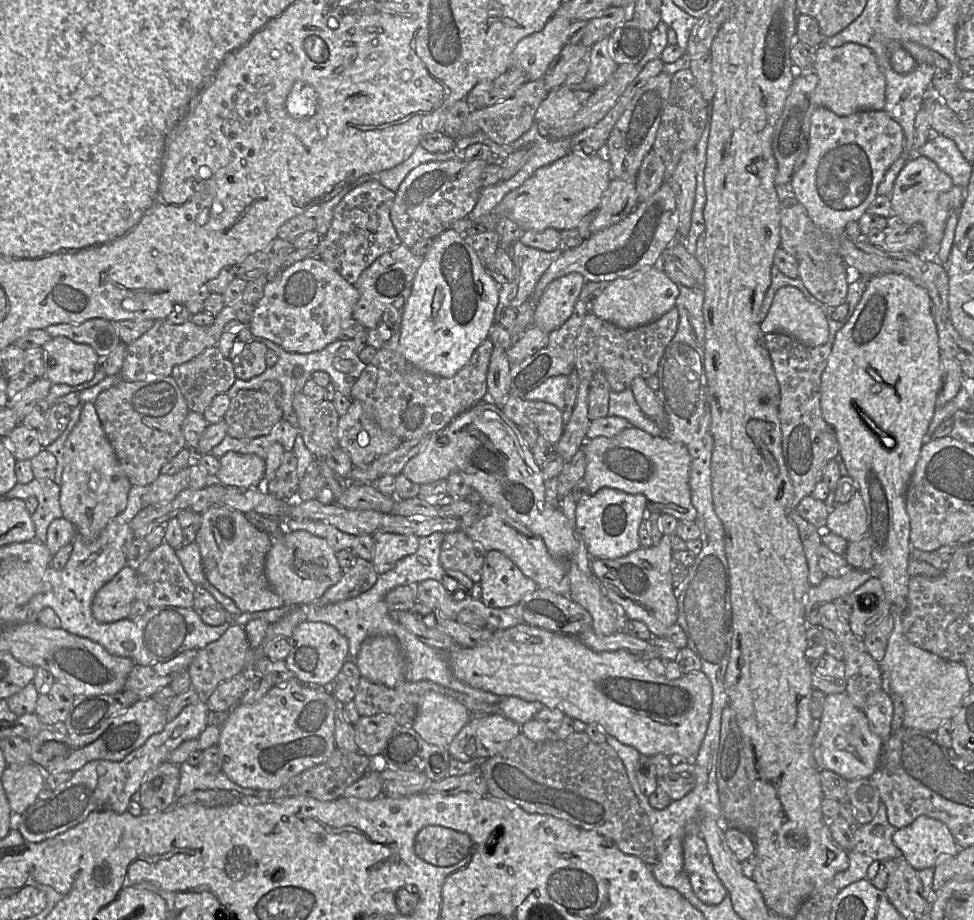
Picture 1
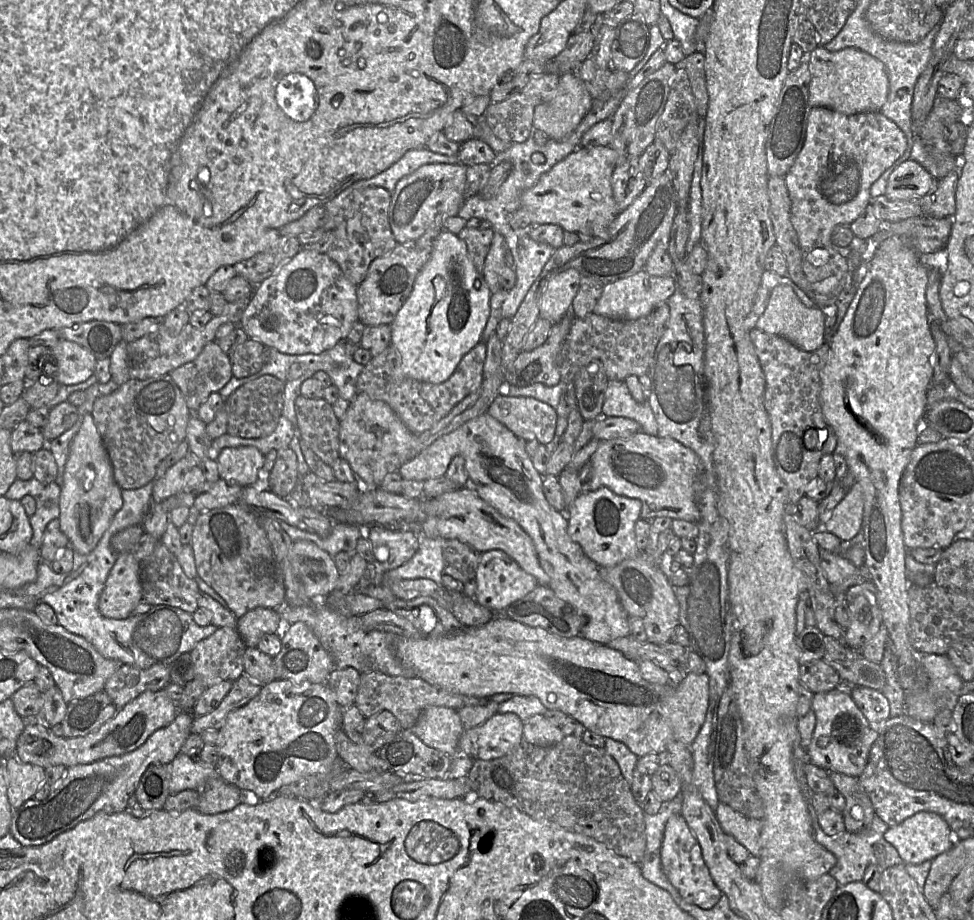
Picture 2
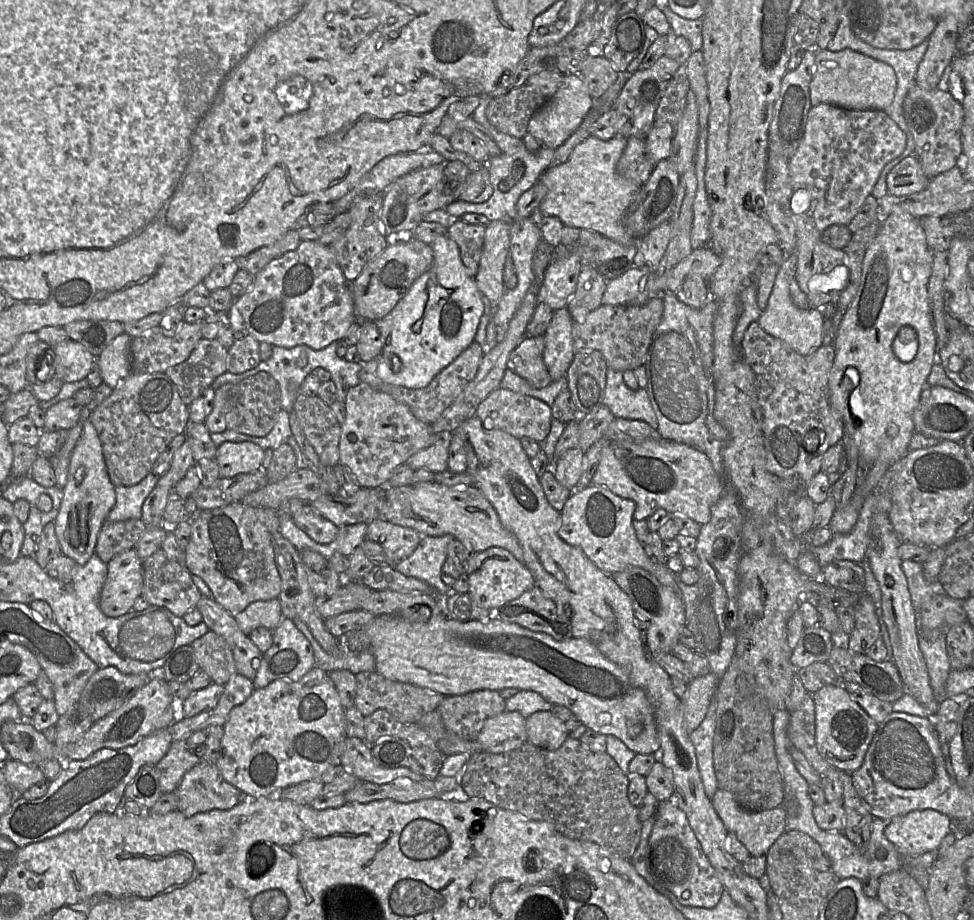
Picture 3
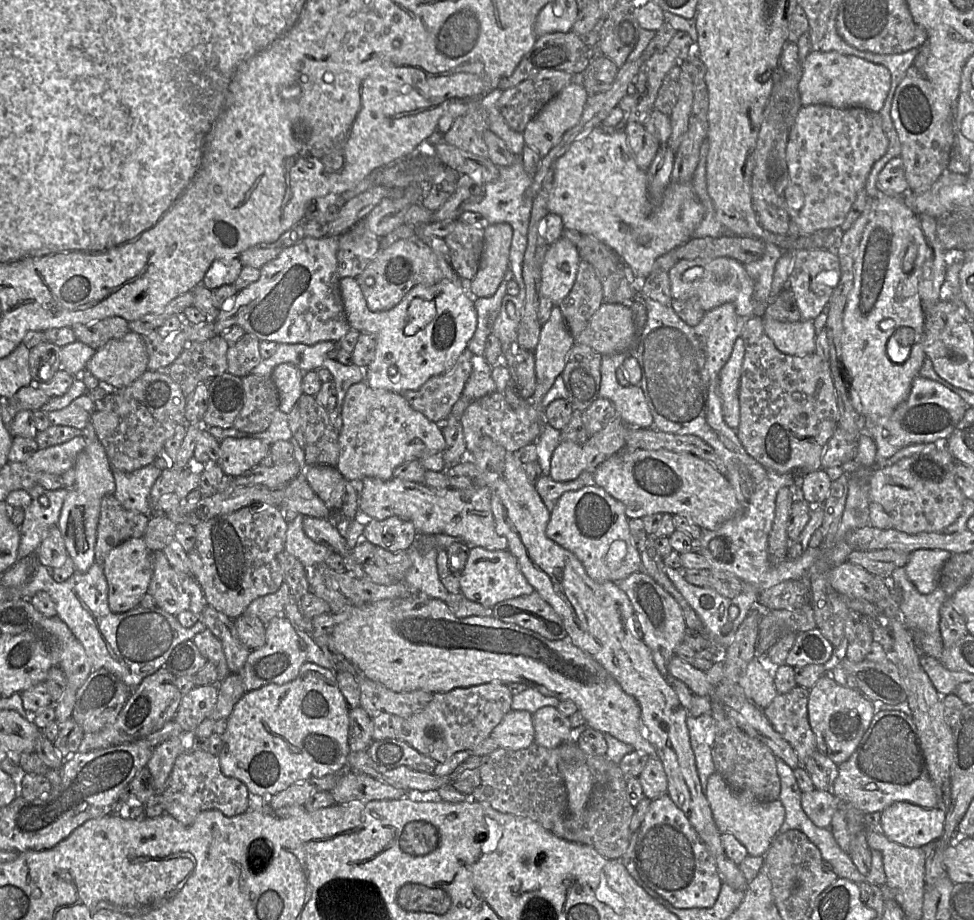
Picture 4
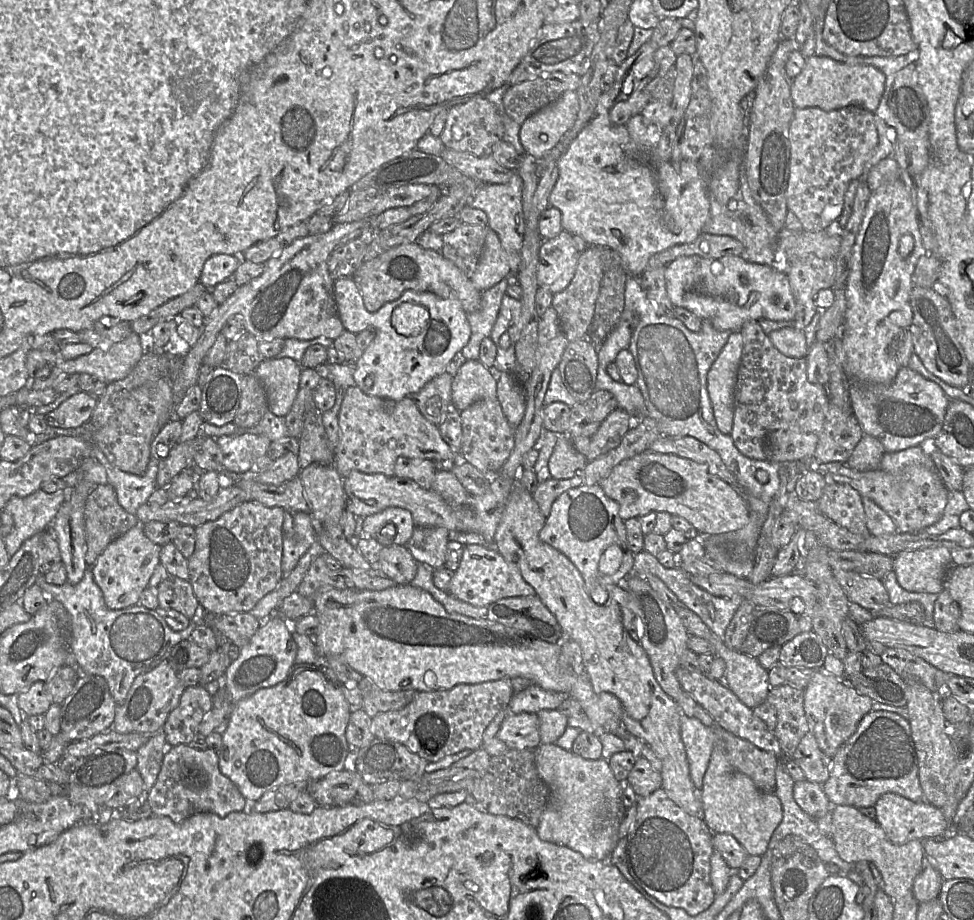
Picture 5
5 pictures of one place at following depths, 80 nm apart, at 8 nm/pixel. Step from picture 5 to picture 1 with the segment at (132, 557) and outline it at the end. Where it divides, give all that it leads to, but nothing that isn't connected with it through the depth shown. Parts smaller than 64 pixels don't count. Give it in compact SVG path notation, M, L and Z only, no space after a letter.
M126 565L95 595L92 613L100 623L112 623L129 617L136 600L137 573Z

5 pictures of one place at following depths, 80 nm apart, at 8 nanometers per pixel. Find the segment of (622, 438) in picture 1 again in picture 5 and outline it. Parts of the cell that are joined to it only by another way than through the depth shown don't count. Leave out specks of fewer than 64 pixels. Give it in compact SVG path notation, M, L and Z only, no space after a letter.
M637 454L616 465L599 485L607 497L619 504L619 516L624 521L650 512L668 512L685 518L700 535L711 535L739 530L751 520L747 500L712 473L707 464L673 454Z

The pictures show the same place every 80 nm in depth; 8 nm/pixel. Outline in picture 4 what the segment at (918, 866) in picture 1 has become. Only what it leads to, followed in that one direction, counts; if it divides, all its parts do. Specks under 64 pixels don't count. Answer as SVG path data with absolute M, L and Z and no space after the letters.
M899 801L881 812L880 826L886 837L897 844L923 847L942 836L945 818L946 808L924 808Z

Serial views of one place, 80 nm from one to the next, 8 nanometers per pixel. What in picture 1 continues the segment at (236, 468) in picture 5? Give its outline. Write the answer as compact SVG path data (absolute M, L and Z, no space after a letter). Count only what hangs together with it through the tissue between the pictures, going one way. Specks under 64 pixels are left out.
M229 451L219 458L219 463L216 475L219 483L241 489L262 487L265 460L256 454Z

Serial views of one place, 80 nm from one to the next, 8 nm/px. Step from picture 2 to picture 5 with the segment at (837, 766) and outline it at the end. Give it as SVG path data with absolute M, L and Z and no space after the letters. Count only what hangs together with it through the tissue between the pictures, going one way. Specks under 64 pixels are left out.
M815 670L804 689L804 711L810 731L820 749L833 758L839 747L855 732L863 716L871 711L874 700L860 695L849 683L823 670Z

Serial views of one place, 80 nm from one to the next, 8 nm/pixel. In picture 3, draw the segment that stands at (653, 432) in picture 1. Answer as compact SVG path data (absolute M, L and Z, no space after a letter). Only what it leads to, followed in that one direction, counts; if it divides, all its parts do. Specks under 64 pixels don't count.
M608 368L603 404L615 418L644 421L658 430L658 421L646 389L630 389L623 380L623 373Z

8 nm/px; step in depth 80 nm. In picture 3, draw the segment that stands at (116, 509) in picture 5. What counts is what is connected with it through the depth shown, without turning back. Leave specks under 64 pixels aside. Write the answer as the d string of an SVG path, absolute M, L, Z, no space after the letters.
M107 519L98 534L95 553L108 563L116 554L134 548L145 529L142 519L117 522Z

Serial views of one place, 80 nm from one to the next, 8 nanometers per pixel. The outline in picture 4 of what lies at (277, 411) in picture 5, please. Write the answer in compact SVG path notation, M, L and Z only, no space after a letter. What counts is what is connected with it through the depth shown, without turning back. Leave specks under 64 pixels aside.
M289 363L277 365L271 374L279 396L278 409L288 414L296 405L302 391L302 373L299 368Z

